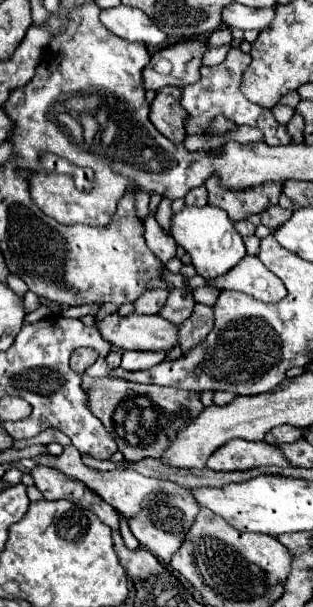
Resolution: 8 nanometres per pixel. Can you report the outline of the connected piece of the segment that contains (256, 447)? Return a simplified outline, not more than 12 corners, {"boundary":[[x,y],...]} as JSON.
{"boundary":[[231,440],[213,452],[217,472],[281,466],[289,462],[267,442]]}

